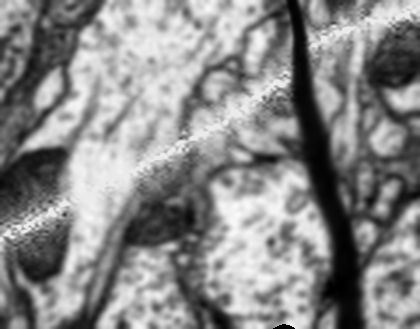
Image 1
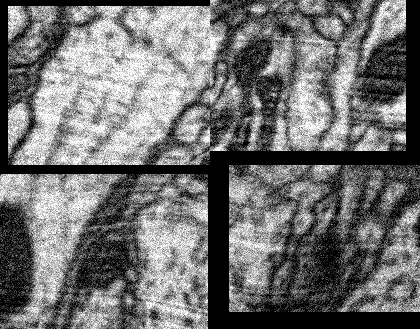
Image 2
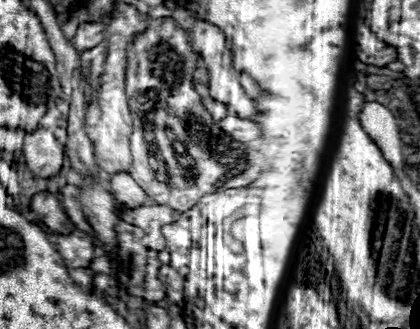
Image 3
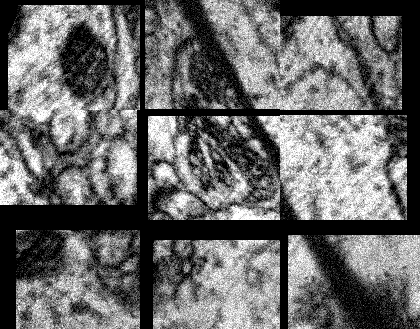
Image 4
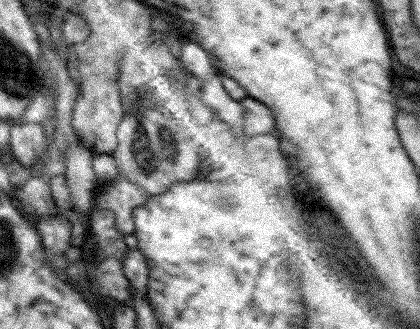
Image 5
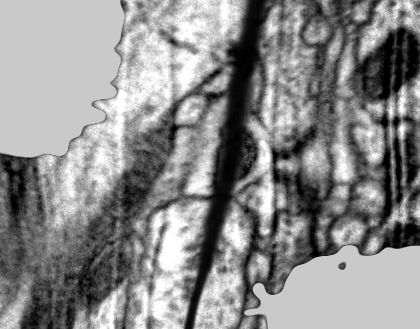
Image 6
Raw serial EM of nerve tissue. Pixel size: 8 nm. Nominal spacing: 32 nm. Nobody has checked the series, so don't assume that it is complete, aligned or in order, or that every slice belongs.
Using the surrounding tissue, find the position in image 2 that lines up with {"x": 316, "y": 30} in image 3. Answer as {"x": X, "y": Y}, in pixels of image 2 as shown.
{"x": 123, "y": 21}

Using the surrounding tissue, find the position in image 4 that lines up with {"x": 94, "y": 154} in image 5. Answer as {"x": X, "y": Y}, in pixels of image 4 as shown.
{"x": 152, "y": 157}

